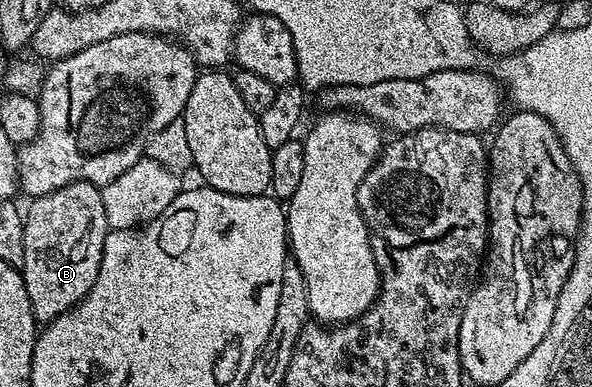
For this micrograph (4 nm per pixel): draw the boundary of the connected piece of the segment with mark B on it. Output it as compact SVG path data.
M74 182L40 198L30 199L26 207L23 223L25 224L25 260L21 273L25 280L25 292L29 292L29 304L33 308L36 323L46 324L61 316L66 310L72 310L88 294L97 280L101 268L105 240L109 227L105 220L103 192L91 182Z

